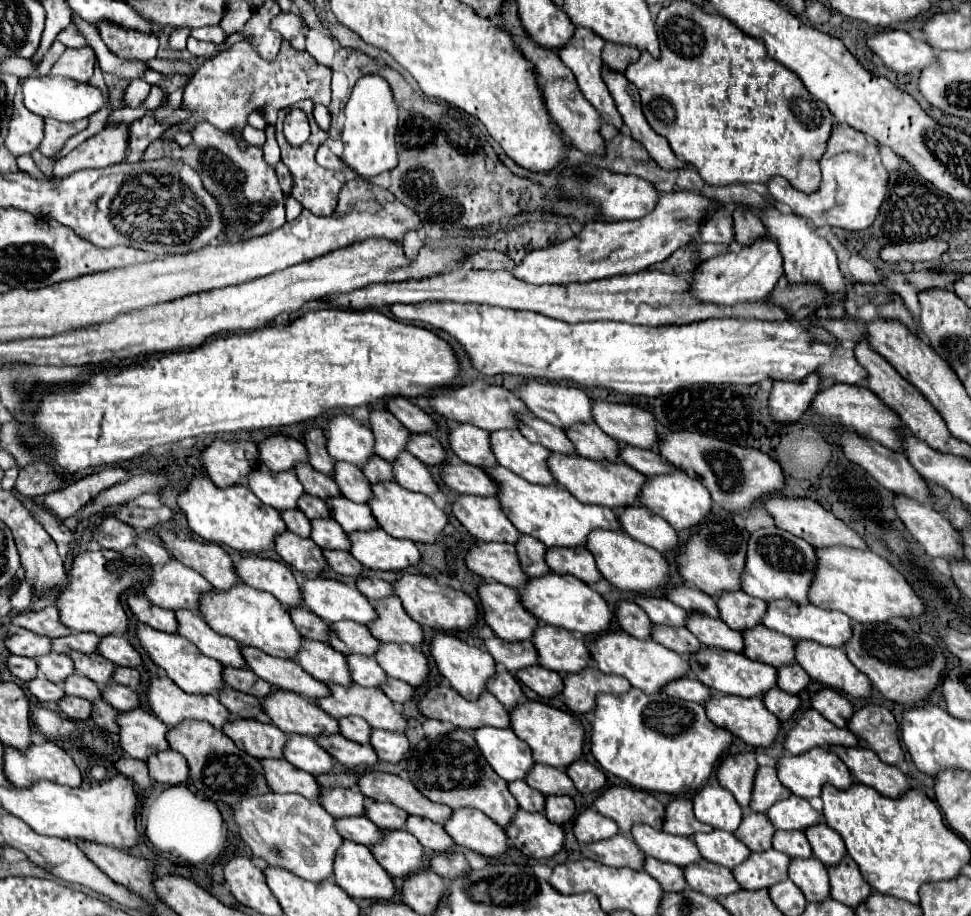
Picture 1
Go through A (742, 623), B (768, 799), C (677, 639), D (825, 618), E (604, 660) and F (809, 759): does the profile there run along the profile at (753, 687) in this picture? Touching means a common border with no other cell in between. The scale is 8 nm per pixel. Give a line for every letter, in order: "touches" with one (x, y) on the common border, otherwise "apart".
A: apart
B: apart
C: touches (696, 652)
D: apart
E: touches (689, 666)
F: apart

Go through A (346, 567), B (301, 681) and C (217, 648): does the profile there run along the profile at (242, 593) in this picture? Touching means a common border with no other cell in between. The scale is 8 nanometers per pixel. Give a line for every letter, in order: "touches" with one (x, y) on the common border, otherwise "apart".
A: apart
B: touches (268, 653)
C: touches (220, 633)

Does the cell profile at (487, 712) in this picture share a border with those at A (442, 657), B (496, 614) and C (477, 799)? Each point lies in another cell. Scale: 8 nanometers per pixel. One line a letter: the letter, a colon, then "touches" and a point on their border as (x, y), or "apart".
A: touches (465, 697)
B: apart
C: touches (461, 729)

